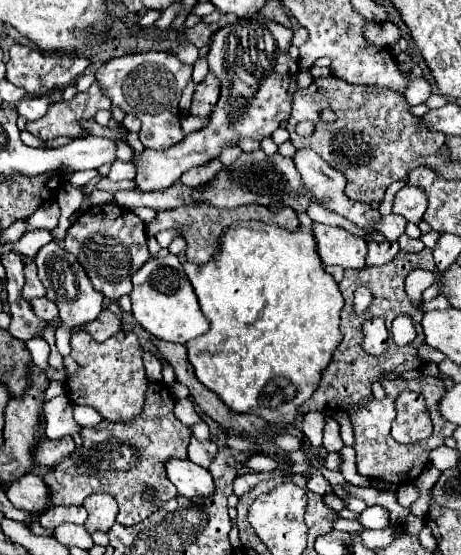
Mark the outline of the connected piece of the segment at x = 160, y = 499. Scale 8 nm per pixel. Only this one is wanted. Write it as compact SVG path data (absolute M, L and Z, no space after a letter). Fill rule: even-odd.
M151 382L145 392L145 406L133 422L109 422L103 420L97 428L83 428L81 450L75 448L69 462L53 466L41 478L53 492L49 506L83 504L93 492L107 492L119 504L117 522L123 526L135 526L149 518L163 502L177 496L175 486L165 478L163 462L169 458L187 458L187 444L191 428L183 426L173 414L173 396L167 392L167 384ZM145 486L153 490L153 498L145 500Z

